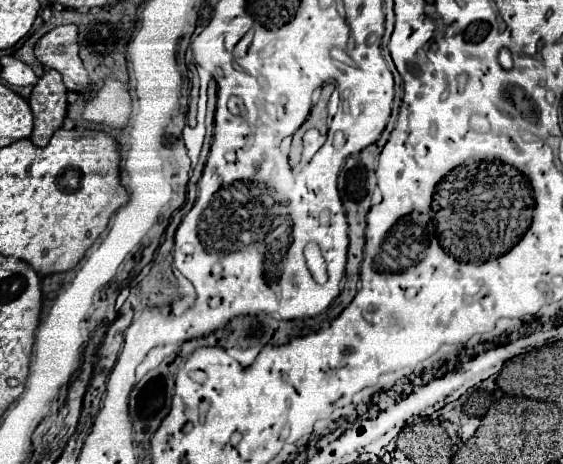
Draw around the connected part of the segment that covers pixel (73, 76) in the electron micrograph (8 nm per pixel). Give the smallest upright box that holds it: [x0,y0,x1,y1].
[35,25,89,91]

